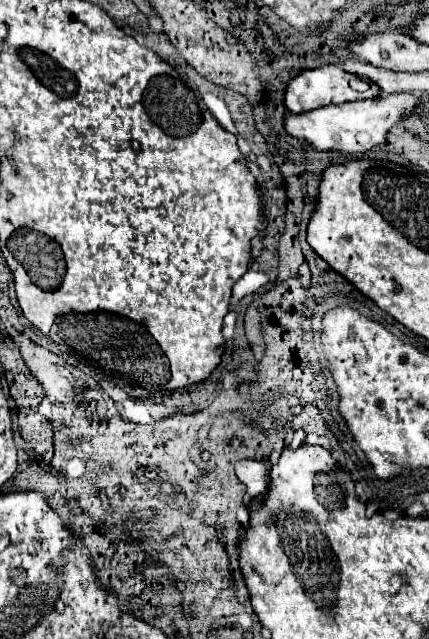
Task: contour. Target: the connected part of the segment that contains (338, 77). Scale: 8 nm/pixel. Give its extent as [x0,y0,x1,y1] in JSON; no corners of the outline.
[284,65,380,113]

